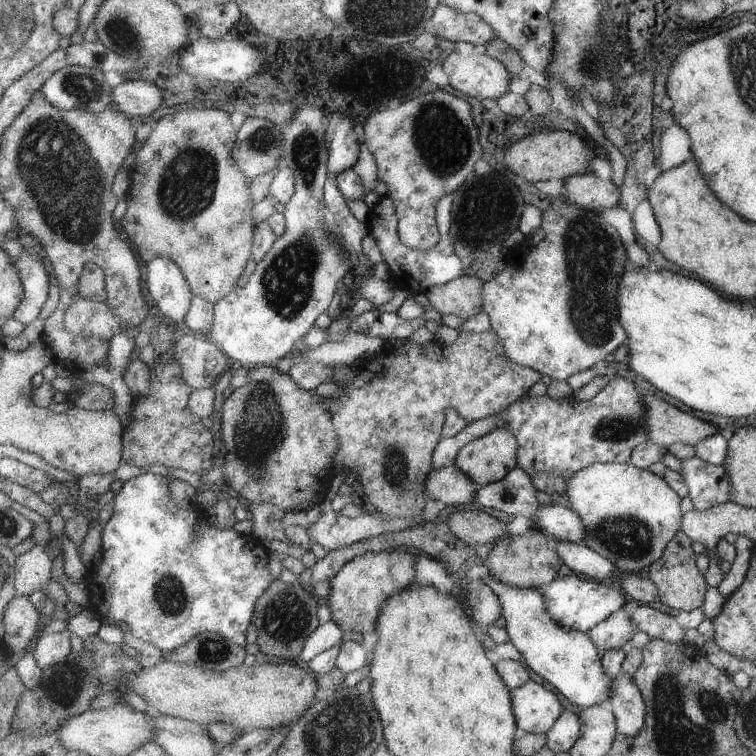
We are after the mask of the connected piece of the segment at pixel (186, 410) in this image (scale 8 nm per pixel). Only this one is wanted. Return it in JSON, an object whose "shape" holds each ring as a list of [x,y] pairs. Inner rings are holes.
{"shape":[[[157,359],[151,370],[151,388],[148,397],[136,398],[132,421],[124,426],[123,462],[145,470],[149,464],[162,464],[169,469],[181,468],[203,476],[211,470],[217,457],[213,454],[213,434],[201,417],[190,407],[194,388],[186,381],[182,364]]]}

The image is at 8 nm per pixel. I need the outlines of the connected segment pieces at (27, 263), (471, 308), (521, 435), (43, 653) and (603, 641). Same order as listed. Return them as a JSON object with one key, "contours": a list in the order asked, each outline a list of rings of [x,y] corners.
{"contours":[[[[34,249],[31,252],[23,250],[17,258],[12,258],[22,274],[24,284],[22,304],[14,318],[25,325],[39,318],[41,308],[49,298],[49,286],[53,282],[52,274],[47,273],[41,261],[42,256],[42,253],[39,254],[38,250]]],[[[463,274],[447,284],[432,286],[425,295],[433,313],[455,315],[465,321],[484,311],[484,284],[476,276]]],[[[618,376],[588,401],[577,401],[572,396],[554,399],[546,395],[519,399],[504,410],[508,412],[504,428],[518,438],[518,465],[531,475],[533,484],[541,492],[565,496],[568,480],[580,470],[595,463],[629,463],[634,448],[650,440],[644,396],[635,382]]],[[[65,629],[62,632],[43,634],[34,641],[31,653],[43,670],[64,663],[73,653],[69,634]]],[[[626,608],[614,612],[606,621],[601,622],[595,626],[594,629],[591,629],[588,633],[589,636],[593,639],[593,642],[605,651],[618,651],[618,650],[627,650],[629,645],[627,642],[635,636],[635,632],[638,631],[638,626],[634,623],[632,616],[629,616],[625,612]]]]}

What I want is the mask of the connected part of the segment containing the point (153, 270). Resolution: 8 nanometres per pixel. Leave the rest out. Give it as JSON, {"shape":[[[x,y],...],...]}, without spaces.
{"shape":[[[156,258],[147,266],[146,285],[157,308],[167,319],[184,327],[194,292],[177,263]]]}

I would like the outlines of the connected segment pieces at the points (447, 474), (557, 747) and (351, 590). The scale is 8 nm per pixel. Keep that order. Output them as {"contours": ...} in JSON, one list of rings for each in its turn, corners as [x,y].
{"contours":[[[[455,465],[442,469],[433,468],[426,482],[427,494],[449,506],[473,502],[478,488],[478,484]]],[[[563,711],[562,717],[553,725],[546,734],[547,746],[557,753],[569,753],[580,739],[582,733],[582,722],[579,714]]],[[[369,551],[357,555],[351,562],[342,567],[339,574],[330,581],[330,595],[324,602],[330,609],[331,620],[335,621],[345,632],[360,632],[362,635],[365,632],[373,632],[387,599],[417,583],[415,564],[416,557],[411,553],[402,551]]]]}

